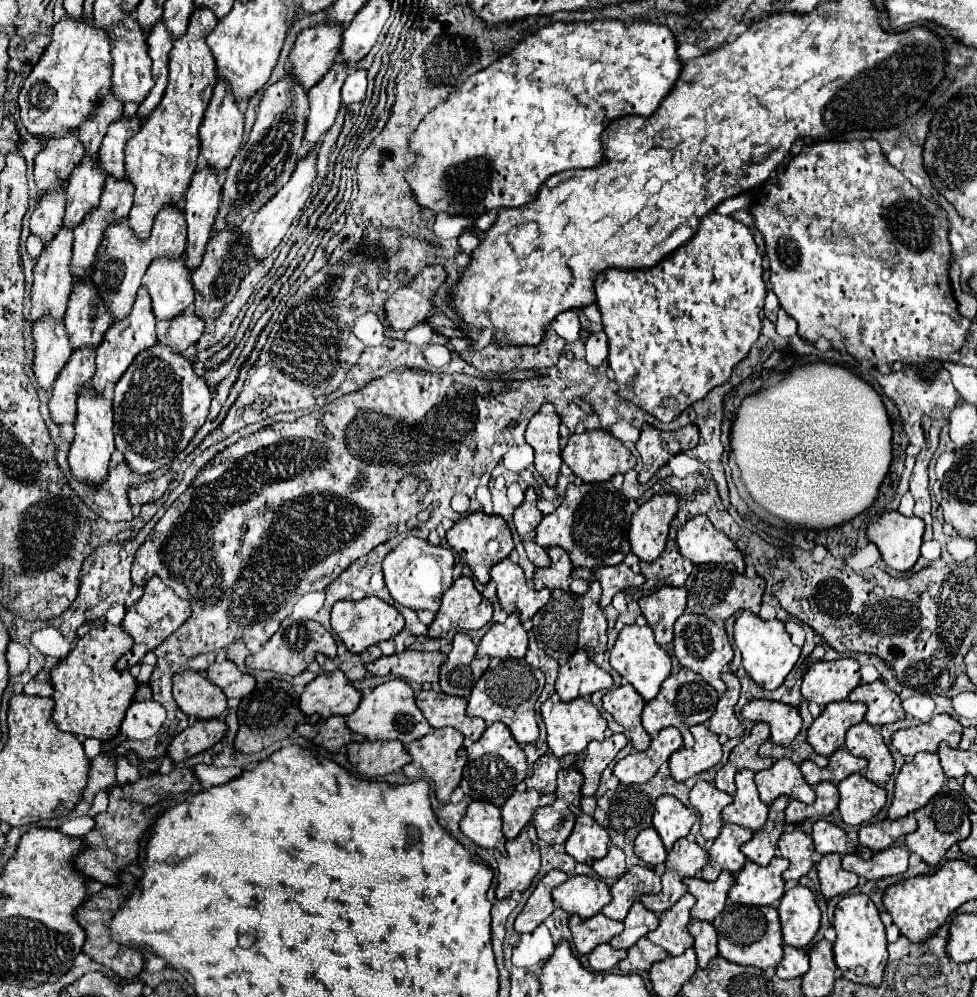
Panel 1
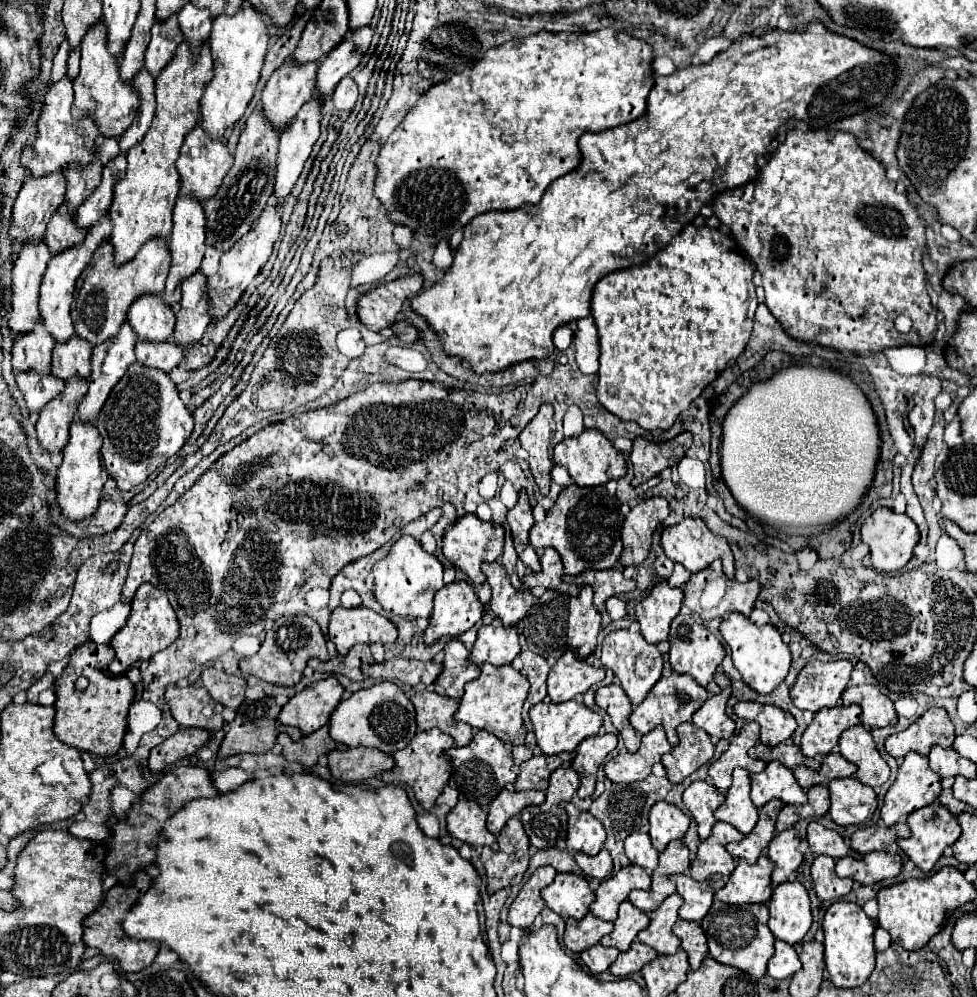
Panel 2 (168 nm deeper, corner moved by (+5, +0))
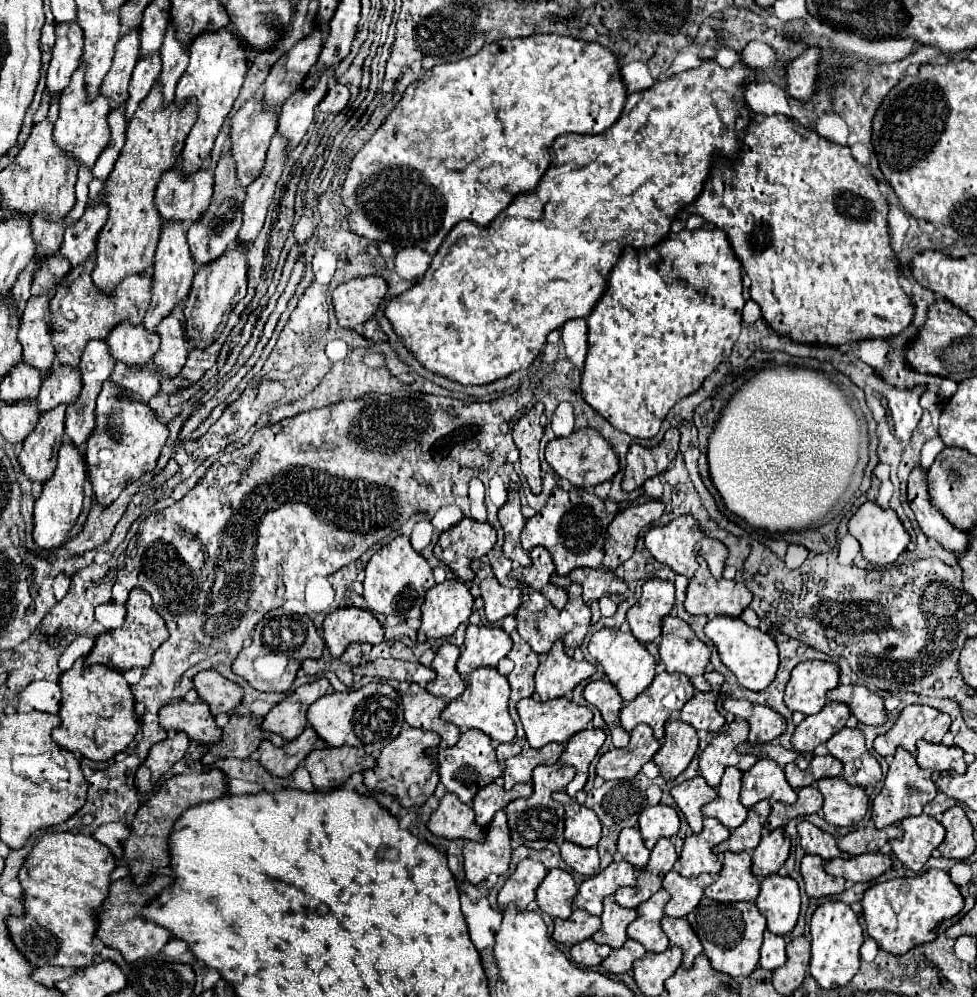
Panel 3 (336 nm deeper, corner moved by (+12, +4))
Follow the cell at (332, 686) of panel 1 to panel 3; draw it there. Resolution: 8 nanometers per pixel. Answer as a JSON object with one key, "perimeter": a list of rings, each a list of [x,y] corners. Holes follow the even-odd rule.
{"perimeter":[[[327,678],[299,686],[283,702],[279,702],[275,708],[271,708],[271,712],[261,722],[261,728],[283,736],[287,742],[297,738],[303,732],[303,726],[307,724],[307,708],[315,700],[325,696],[327,688],[329,688]]]}

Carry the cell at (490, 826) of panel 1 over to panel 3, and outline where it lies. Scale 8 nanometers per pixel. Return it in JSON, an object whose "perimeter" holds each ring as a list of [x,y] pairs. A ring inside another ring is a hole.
{"perimeter":[[[447,792],[439,800],[439,808],[431,814],[427,828],[435,836],[447,838],[447,840],[463,838],[463,840],[481,842],[485,838],[483,828],[475,824],[473,808],[469,804],[459,802],[459,798],[455,798],[455,794],[451,792]]]}

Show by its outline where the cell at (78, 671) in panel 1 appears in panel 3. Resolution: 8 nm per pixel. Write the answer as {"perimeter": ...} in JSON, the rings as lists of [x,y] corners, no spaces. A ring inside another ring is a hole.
{"perimeter":[[[79,658],[71,670],[61,674],[59,686],[63,690],[59,710],[61,726],[53,730],[53,740],[59,746],[69,752],[79,752],[89,760],[107,762],[133,744],[141,720],[135,716],[135,698],[121,672],[103,664],[85,668],[83,658]]]}

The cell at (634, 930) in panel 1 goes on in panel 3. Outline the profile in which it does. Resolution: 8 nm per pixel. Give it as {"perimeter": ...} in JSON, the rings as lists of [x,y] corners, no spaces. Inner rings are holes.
{"perimeter":[[[607,896],[603,900],[603,926],[593,934],[593,940],[597,944],[607,944],[611,948],[621,948],[627,940],[627,926],[637,918],[637,912],[631,908],[621,908],[613,896]]]}

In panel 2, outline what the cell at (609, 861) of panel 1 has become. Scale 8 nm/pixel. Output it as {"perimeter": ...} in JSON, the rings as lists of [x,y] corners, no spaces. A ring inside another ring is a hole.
{"perimeter":[[[602,848],[596,856],[586,856],[582,852],[576,854],[576,864],[582,868],[582,872],[590,878],[596,880],[606,880],[612,876],[614,864],[612,864],[612,856],[606,848]]]}

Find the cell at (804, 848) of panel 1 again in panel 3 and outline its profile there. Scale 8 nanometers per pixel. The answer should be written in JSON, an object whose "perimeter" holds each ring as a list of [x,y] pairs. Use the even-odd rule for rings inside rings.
{"perimeter":[[[783,828],[765,834],[759,846],[753,852],[751,872],[757,878],[765,878],[769,874],[777,874],[777,870],[785,864],[789,856],[789,838]]]}

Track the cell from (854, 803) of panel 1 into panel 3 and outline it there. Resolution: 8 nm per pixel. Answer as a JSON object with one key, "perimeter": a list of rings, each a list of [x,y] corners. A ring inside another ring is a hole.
{"perimeter":[[[823,778],[817,782],[823,794],[823,818],[831,826],[855,826],[867,812],[869,798],[863,788],[849,786],[843,778]]]}

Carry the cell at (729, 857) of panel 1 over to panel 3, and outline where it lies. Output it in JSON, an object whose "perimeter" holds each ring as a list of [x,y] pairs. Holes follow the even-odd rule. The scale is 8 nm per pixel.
{"perimeter":[[[715,818],[703,820],[703,830],[699,834],[691,834],[685,838],[683,850],[679,854],[679,874],[681,876],[699,876],[703,872],[707,874],[719,874],[721,860],[713,854],[713,846],[729,838],[729,830],[717,822]]]}

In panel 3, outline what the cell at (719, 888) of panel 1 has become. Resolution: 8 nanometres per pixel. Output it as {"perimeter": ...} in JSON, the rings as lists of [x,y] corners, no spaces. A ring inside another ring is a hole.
{"perimeter":[[[671,870],[663,874],[663,888],[671,894],[671,900],[665,904],[665,912],[671,918],[685,918],[701,900],[703,890],[713,884],[709,874],[699,874],[697,878],[683,878],[679,872]]]}

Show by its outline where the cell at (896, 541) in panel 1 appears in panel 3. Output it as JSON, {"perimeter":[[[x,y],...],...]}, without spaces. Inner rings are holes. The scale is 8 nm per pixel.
{"perimeter":[[[865,502],[849,520],[849,534],[857,538],[861,544],[861,554],[865,560],[877,566],[887,566],[893,564],[899,554],[907,548],[909,544],[909,534],[905,532],[903,524],[899,522],[897,514],[891,508],[881,508],[875,502]]]}

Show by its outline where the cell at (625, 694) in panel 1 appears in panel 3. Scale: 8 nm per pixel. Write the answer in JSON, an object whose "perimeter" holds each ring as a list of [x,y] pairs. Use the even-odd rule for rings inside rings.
{"perimeter":[[[607,680],[589,682],[583,690],[583,698],[601,712],[601,716],[603,716],[607,728],[609,728],[613,746],[615,748],[625,748],[629,744],[629,734],[621,728],[621,722],[619,722],[619,712],[623,708],[623,698],[619,696],[617,688]]]}

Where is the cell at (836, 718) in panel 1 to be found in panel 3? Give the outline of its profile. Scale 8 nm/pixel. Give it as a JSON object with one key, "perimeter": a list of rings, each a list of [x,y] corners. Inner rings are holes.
{"perimeter":[[[829,702],[821,712],[807,716],[793,734],[793,748],[797,752],[813,752],[819,744],[827,742],[833,734],[845,728],[849,718],[849,708],[839,702]]]}

